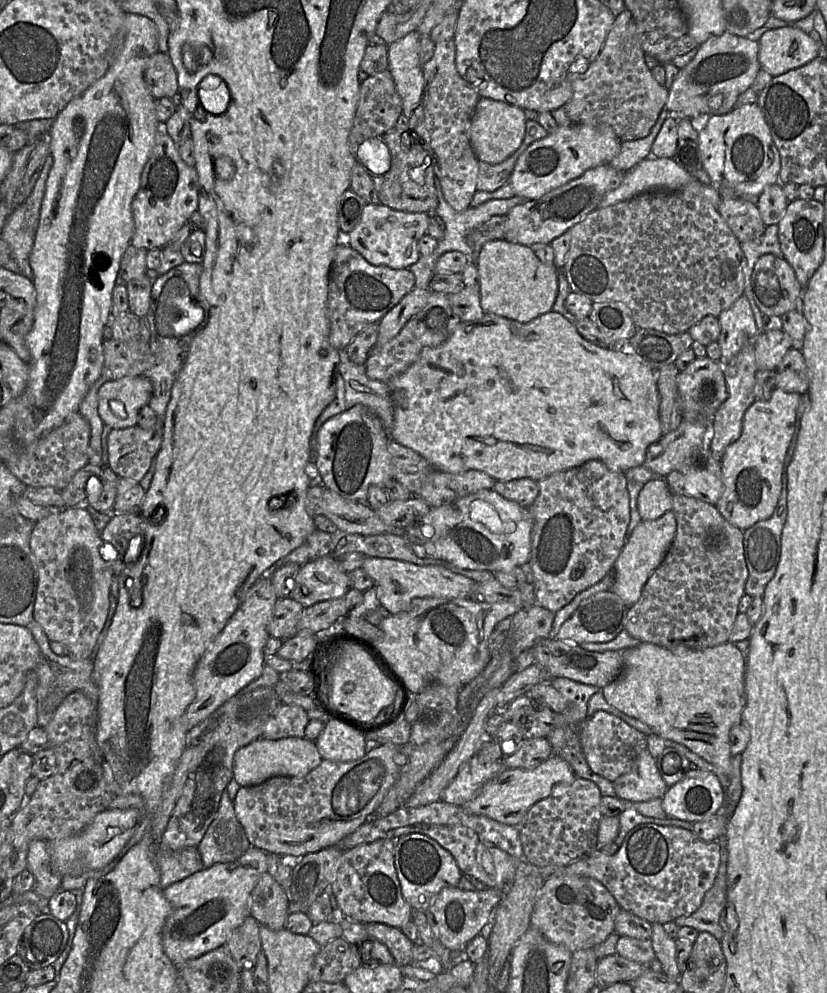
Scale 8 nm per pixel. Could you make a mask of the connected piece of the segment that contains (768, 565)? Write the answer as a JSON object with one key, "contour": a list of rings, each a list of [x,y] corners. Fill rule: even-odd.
{"contour":[[[789,462],[787,465],[786,472],[782,472],[781,494],[771,517],[755,523],[751,527],[744,530],[743,533],[744,556],[748,569],[748,577],[744,591],[745,594],[749,595],[750,597],[764,596],[766,586],[775,575],[777,566],[780,561],[781,535],[787,518],[787,471],[790,463],[791,462]]]}

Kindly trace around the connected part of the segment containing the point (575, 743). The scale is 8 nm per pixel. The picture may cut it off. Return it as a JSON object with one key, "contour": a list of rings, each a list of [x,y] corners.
{"contour":[[[556,728],[548,736],[553,753],[560,755],[571,766],[578,778],[594,782],[602,796],[614,797],[616,792],[613,783],[596,774],[589,767],[583,754],[577,734],[568,728]]]}

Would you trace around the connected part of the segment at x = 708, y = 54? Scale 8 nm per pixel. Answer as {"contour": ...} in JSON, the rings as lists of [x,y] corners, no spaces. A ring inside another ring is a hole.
{"contour":[[[724,32],[700,44],[694,58],[679,72],[669,89],[665,108],[675,118],[694,118],[699,115],[722,115],[730,112],[738,96],[753,83],[761,69],[759,43],[746,37]],[[722,95],[719,107],[710,107],[709,99]]]}

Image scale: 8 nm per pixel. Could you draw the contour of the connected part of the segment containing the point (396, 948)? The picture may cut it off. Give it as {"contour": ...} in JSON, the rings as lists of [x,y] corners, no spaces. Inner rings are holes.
{"contour":[[[368,923],[366,925],[369,939],[383,943],[394,957],[396,964],[413,964],[412,948],[415,944],[400,929],[381,923]]]}

